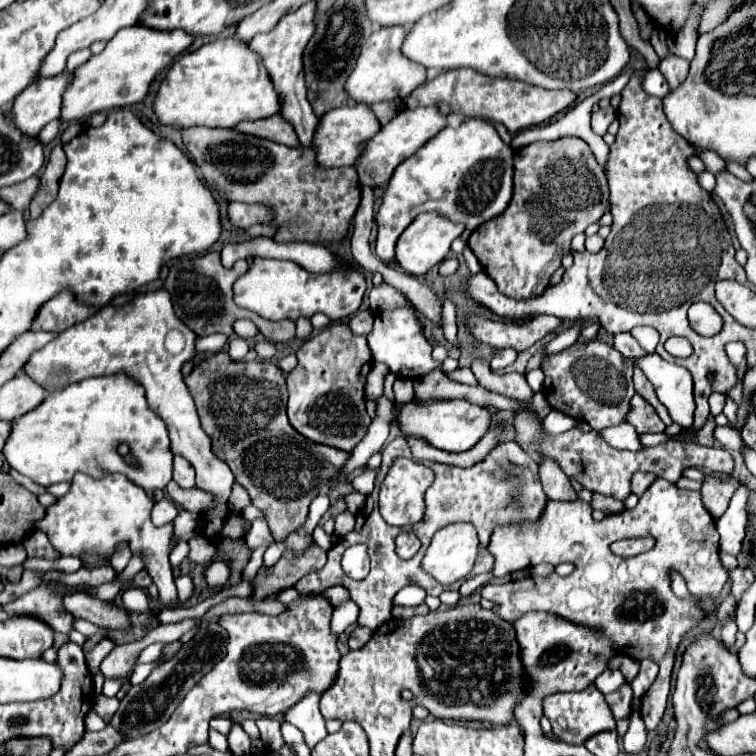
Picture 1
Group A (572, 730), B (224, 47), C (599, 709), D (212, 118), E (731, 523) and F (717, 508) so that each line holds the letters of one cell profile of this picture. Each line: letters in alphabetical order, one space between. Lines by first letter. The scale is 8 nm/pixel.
A C
B D
E
F

